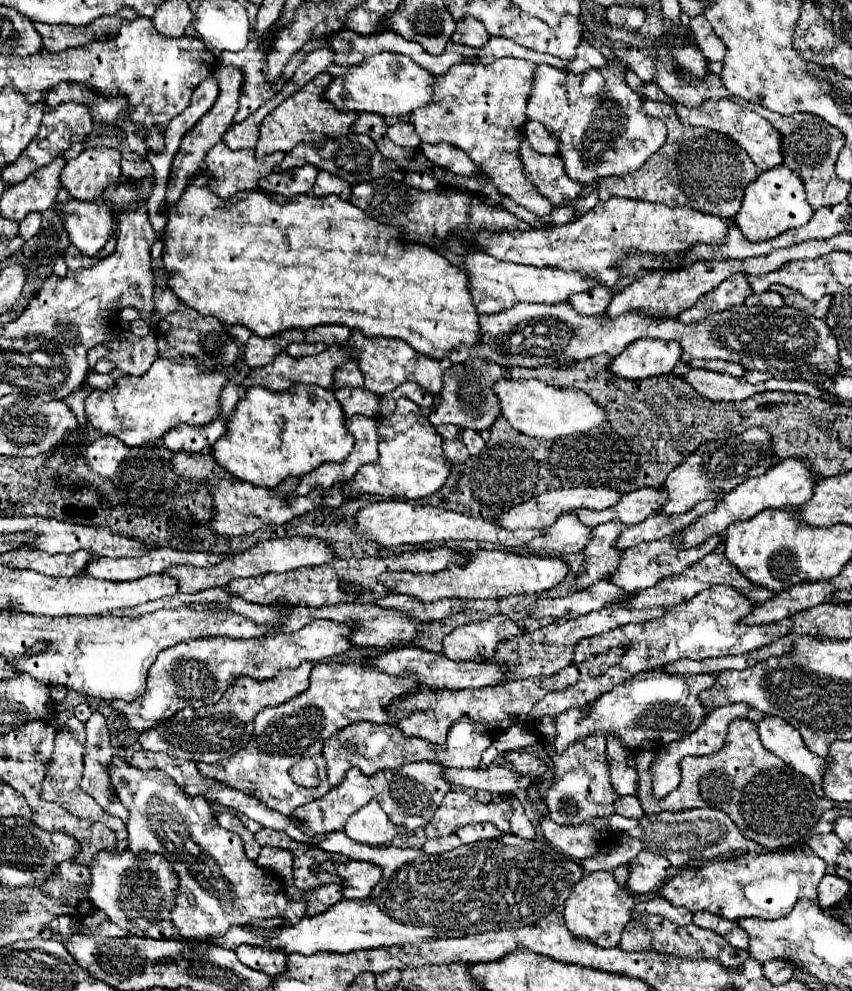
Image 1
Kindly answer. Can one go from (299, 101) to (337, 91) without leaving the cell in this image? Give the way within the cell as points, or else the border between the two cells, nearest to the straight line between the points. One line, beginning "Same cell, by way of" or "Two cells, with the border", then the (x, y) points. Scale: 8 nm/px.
Two cells, with the border (333, 77), (330, 85), (322, 94), (322, 98), (328, 99), (328, 102), (331, 102), (339, 111), (359, 113)

